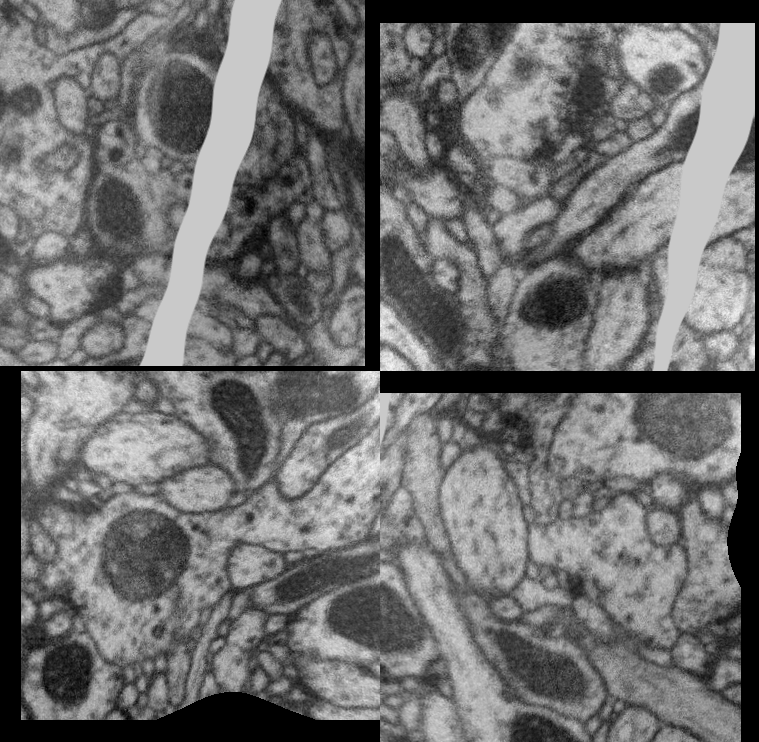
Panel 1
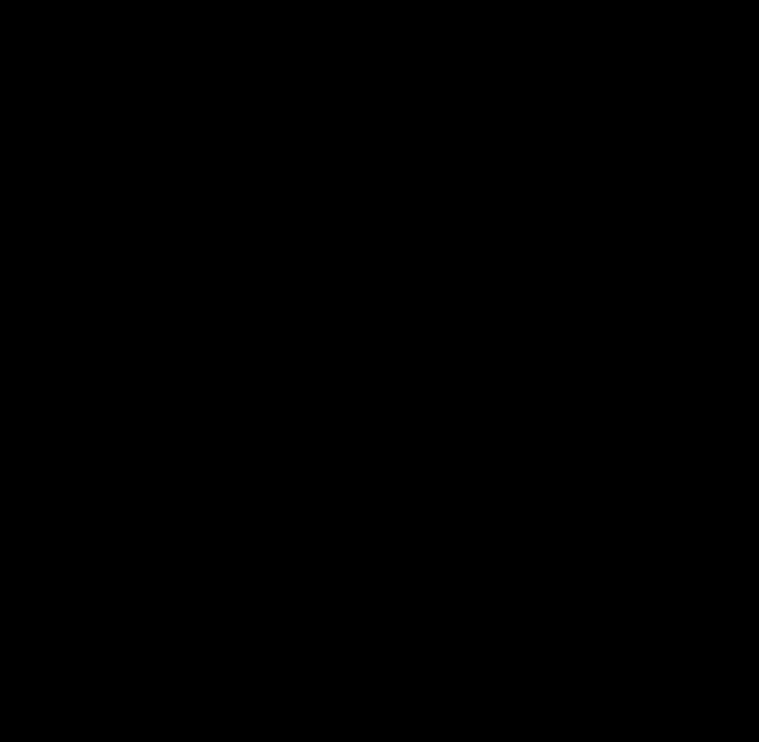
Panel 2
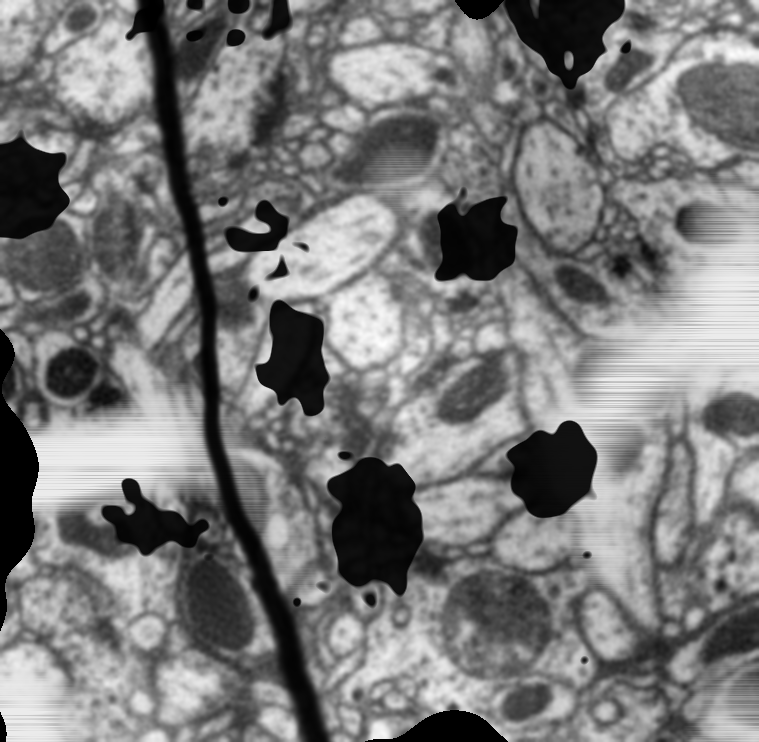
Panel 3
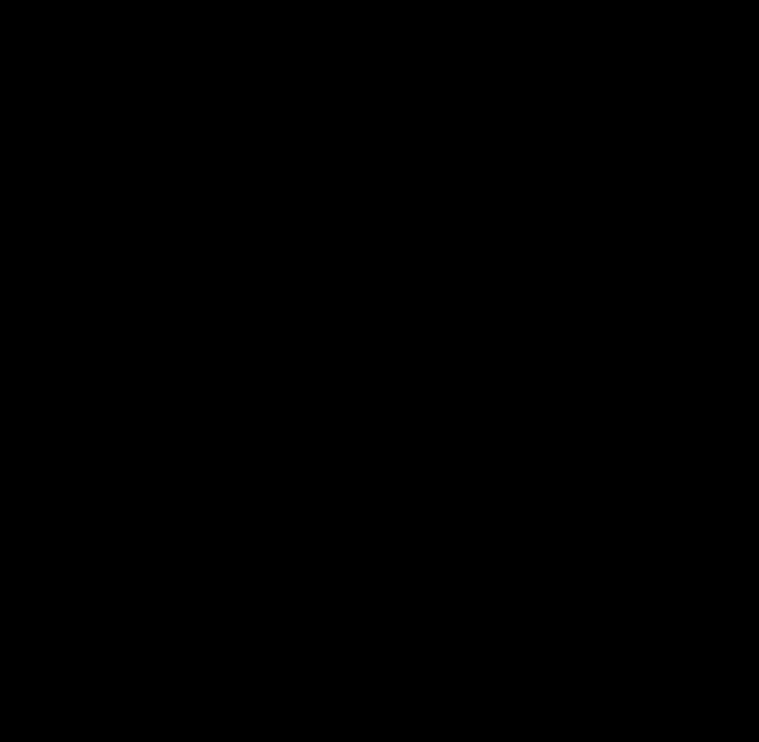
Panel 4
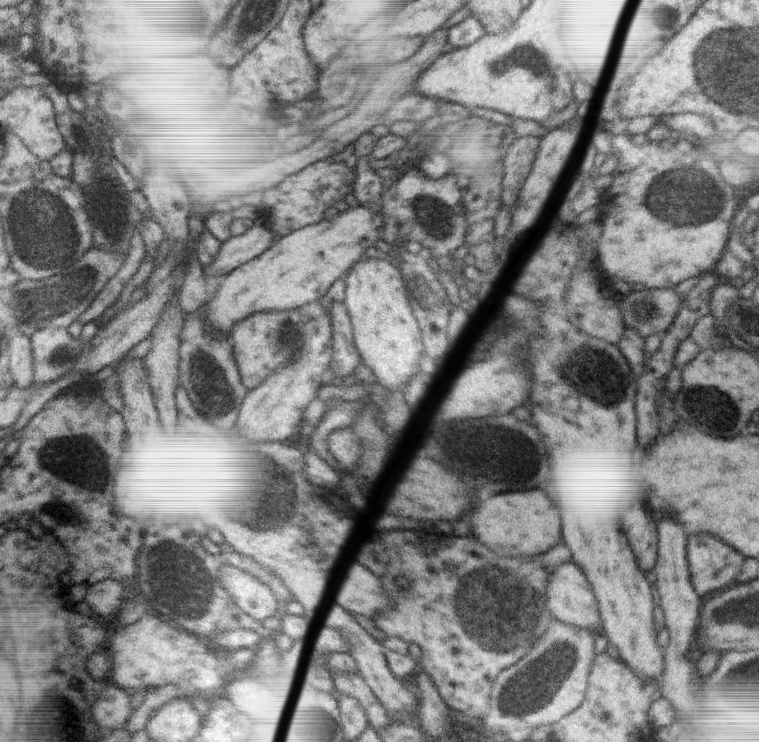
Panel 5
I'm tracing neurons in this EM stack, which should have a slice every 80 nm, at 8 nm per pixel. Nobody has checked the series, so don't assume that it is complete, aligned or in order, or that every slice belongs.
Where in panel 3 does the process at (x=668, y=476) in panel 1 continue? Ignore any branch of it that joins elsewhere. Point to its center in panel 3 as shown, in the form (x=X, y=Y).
(x=752, y=174)

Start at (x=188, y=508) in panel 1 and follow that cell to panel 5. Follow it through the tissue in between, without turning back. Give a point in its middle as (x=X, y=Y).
(x=524, y=524)

